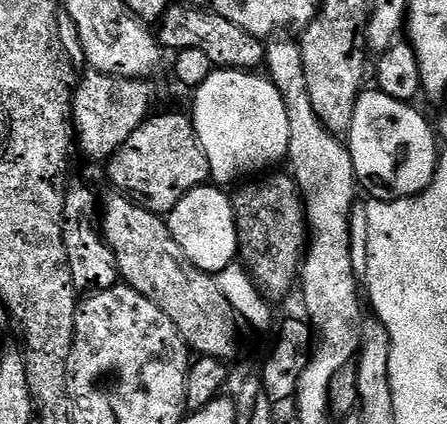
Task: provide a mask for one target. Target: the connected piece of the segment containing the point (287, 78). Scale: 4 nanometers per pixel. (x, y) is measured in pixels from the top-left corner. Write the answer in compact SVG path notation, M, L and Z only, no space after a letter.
M298 41L274 42L267 46L265 70L281 92L281 100L285 100L285 112L289 112L286 161L291 162L289 173L299 187L309 231L301 263L301 290L303 286L305 318L313 331L313 345L295 384L294 396L296 403L307 404L311 400L321 400L323 393L329 394L334 373L353 361L361 341L361 286L355 283L357 262L351 256L351 205L355 202L357 179L350 149L344 143L342 146L339 143L342 141L330 134L325 124L317 120L317 112L313 112Z

